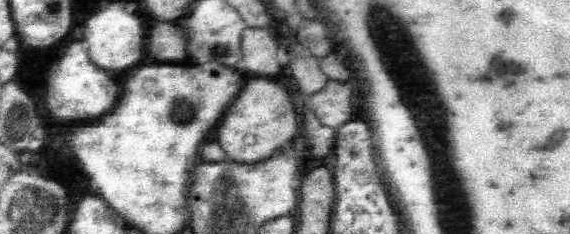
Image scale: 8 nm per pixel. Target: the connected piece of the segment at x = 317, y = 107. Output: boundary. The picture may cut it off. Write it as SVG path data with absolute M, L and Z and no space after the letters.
M328 80L316 93L305 95L305 109L312 110L322 125L336 129L350 119L350 89L336 80Z

